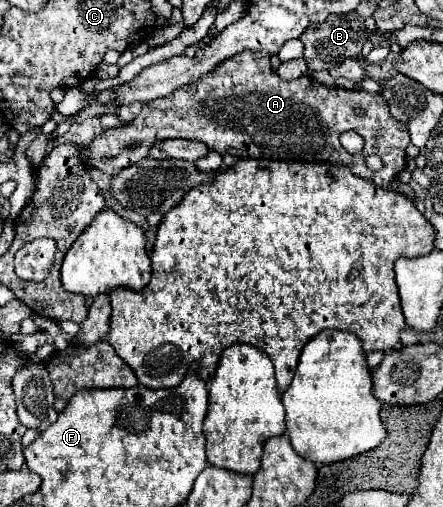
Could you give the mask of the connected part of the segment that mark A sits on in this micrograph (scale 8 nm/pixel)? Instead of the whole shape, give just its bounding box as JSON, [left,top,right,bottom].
[85,51,409,187]

